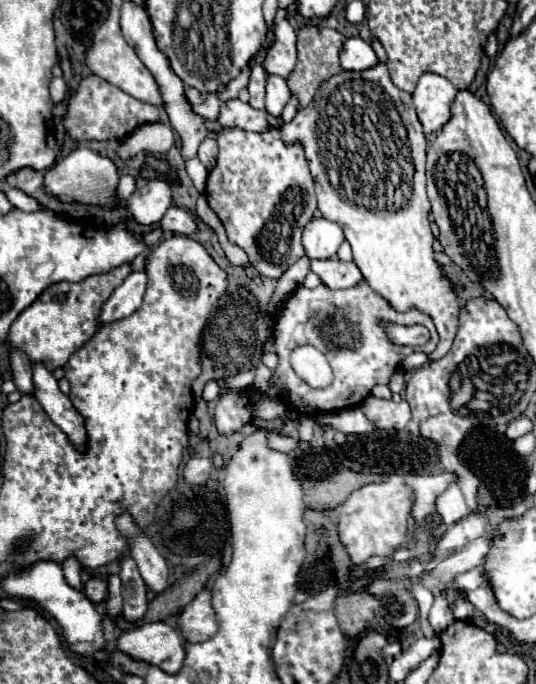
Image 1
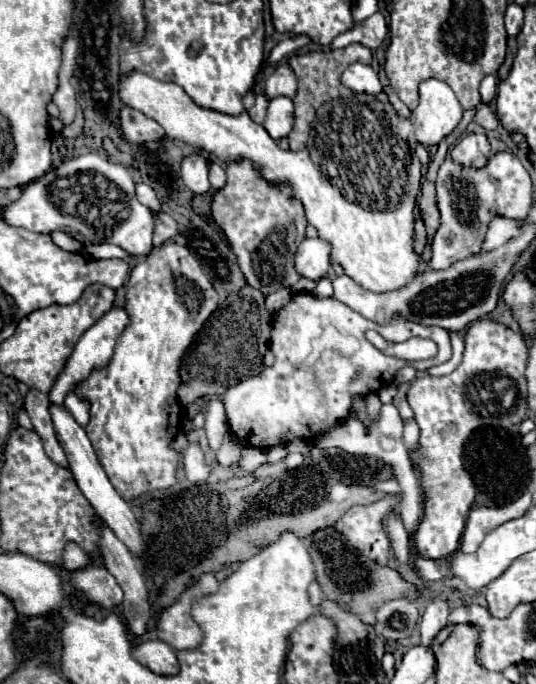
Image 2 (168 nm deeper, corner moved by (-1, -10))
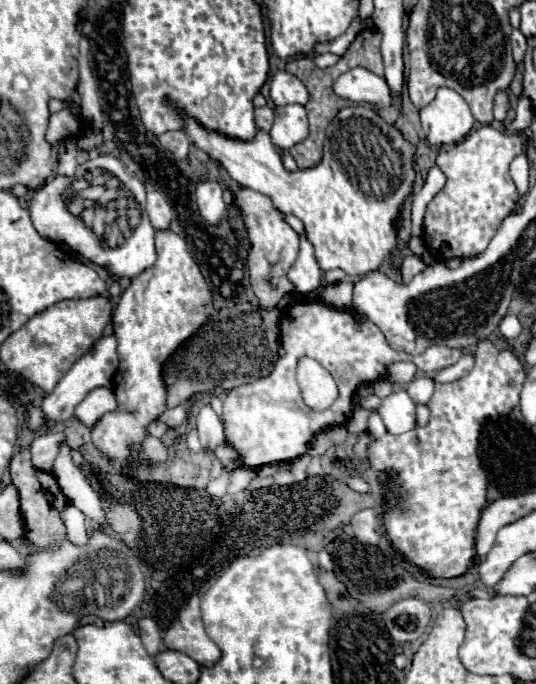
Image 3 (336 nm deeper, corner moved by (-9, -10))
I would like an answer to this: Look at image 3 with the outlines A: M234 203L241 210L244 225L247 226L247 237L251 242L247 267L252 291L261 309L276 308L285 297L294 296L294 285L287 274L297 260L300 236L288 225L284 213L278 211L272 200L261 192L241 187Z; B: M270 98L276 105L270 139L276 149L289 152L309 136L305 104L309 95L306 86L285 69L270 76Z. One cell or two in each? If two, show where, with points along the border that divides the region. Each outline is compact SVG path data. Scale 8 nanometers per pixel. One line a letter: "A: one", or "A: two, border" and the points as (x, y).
A: one
B: two, border (304, 105), (288, 103), (276, 107)

